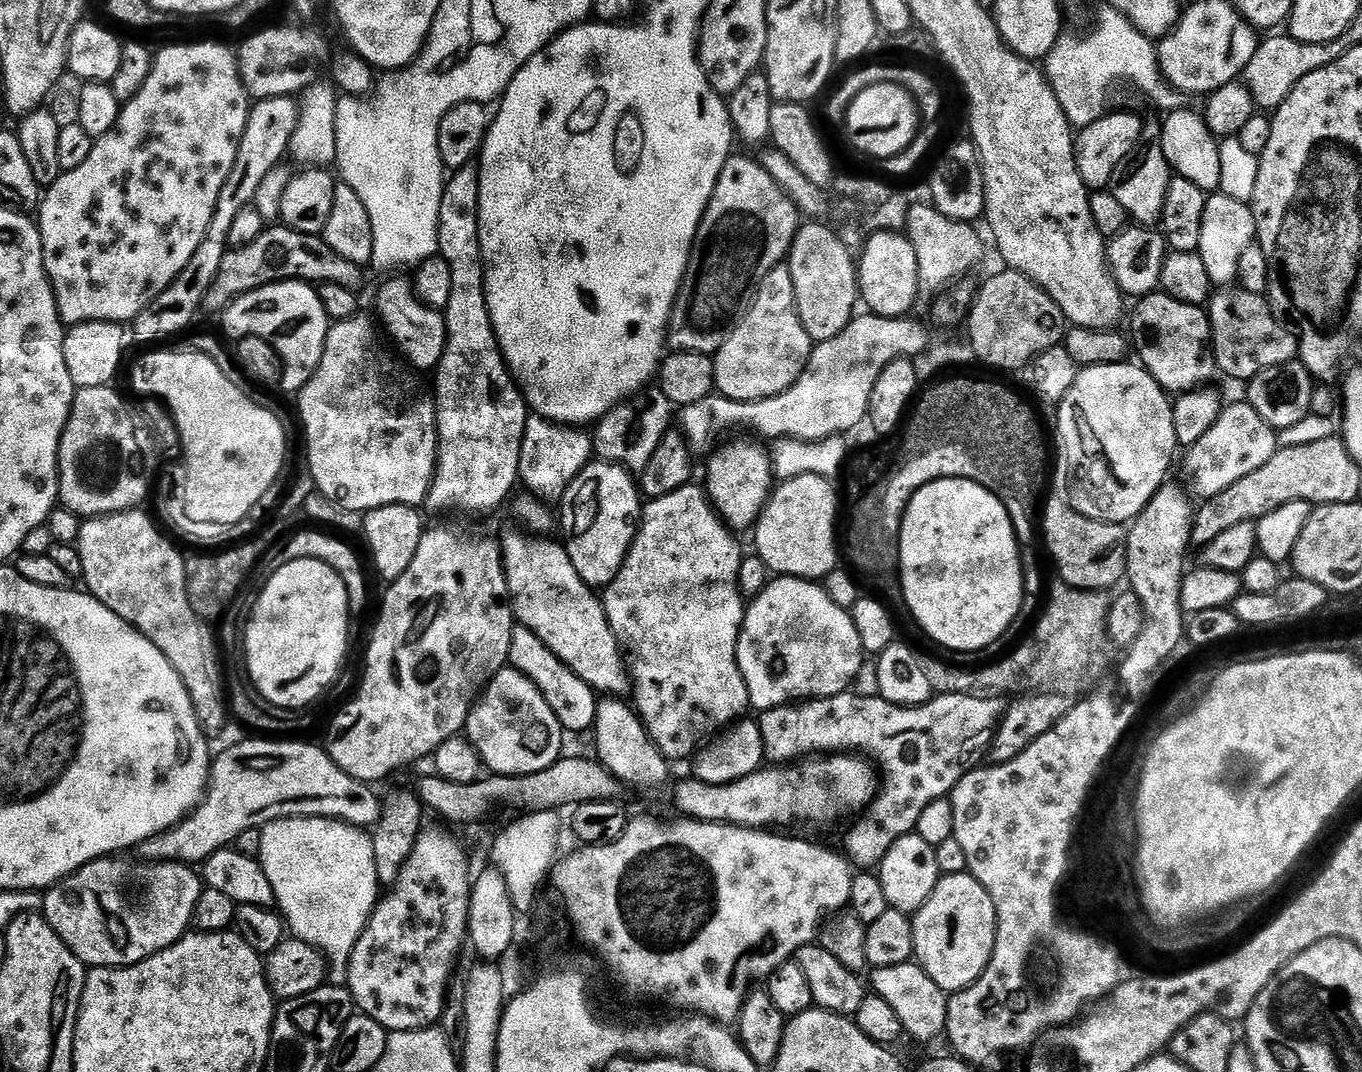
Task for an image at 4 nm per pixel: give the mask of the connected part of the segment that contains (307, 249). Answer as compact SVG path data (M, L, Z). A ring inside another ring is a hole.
M268 226L262 235L250 242L250 246L229 248L224 253L222 266L218 266L218 274L210 286L206 304L207 307L223 310L239 296L245 296L267 284L281 284L284 280L337 284L360 294L364 288L364 272L361 265L342 258L342 254L334 254L323 235L311 236L292 228Z

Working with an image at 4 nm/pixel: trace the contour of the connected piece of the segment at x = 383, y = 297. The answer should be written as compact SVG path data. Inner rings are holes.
M388 278L380 288L380 293L376 296L376 308L380 311L379 323L384 323L383 331L392 335L394 343L400 347L399 355L413 369L428 368L435 370L440 364L440 359L444 353L444 347L448 341L448 328L444 324L444 317L435 308L427 308L416 297L416 292L412 289L411 279L396 280L400 278Z

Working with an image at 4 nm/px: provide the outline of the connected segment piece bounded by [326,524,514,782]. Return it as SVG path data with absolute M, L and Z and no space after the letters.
M436 524L425 527L422 534L422 542L418 542L418 554L414 554L414 562L406 566L406 574L402 578L391 581L387 585L388 593L384 596L384 605L380 608L380 621L372 632L372 641L368 644L368 665L364 668L364 681L360 684L360 693L337 714L328 728L328 744L326 751L332 761L346 774L350 774L356 780L373 782L372 780L384 780L391 772L399 768L408 768L416 764L420 759L431 757L442 742L446 742L452 736L461 735L468 723L468 714L472 711L481 692L488 687L488 683L498 675L508 664L510 654L510 638L514 627L512 605L508 599L508 583L504 573L504 561L502 559L502 544L499 539L491 540L472 528L459 528L456 524Z

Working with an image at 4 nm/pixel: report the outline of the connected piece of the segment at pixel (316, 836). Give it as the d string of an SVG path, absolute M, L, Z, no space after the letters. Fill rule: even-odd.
M293 816L290 820L276 820L272 824L264 825L260 829L260 837L262 838L262 850L260 851L259 862L266 870L266 878L270 878L274 904L286 921L287 931L295 939L306 942L318 951L323 952L324 959L328 961L328 980L331 987L345 987L348 983L348 963L354 954L354 946L365 928L368 927L368 919L372 916L372 912L382 896L382 893L380 893L382 885L378 878L378 870L374 866L374 846L372 845L371 835L367 831L352 827L350 824L343 824L340 820L323 820L320 816Z

